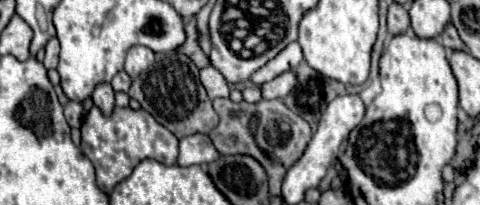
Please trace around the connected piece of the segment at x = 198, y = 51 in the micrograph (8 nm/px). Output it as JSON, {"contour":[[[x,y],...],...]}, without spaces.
{"contour":[[[188,22],[186,24],[186,34],[188,34],[188,40],[184,42],[184,46],[180,46],[180,54],[186,54],[198,68],[206,68],[210,66],[210,58],[208,54],[204,54],[204,50],[200,48],[198,44],[198,28],[196,28],[196,22]]]}

